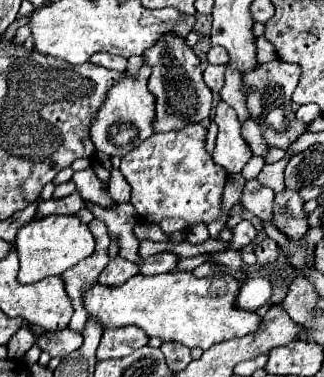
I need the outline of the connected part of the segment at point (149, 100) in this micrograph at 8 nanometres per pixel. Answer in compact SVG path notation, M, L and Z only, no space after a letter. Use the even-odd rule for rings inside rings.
M143 65L137 77L125 77L119 81L119 85L111 87L107 101L99 109L95 121L91 123L91 141L95 143L97 151L107 153L109 157L123 157L131 149L137 149L147 137L151 137L153 121L155 121L155 97L147 91L147 79L151 75L151 67Z

